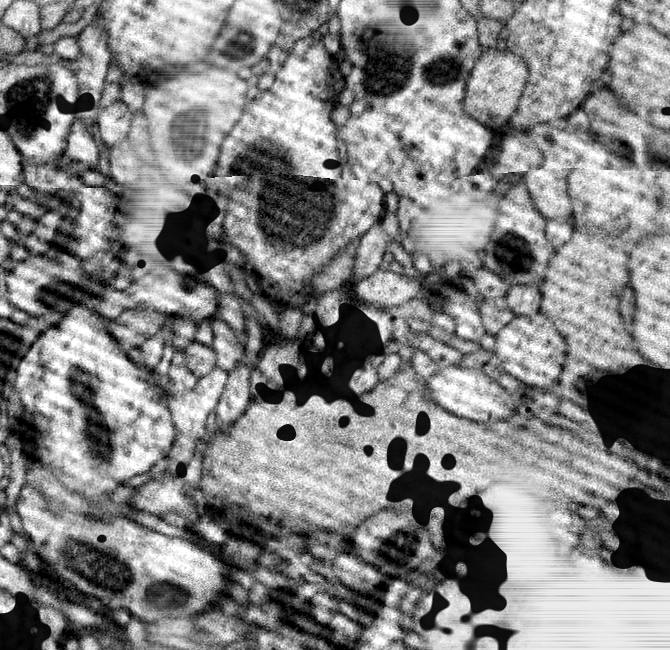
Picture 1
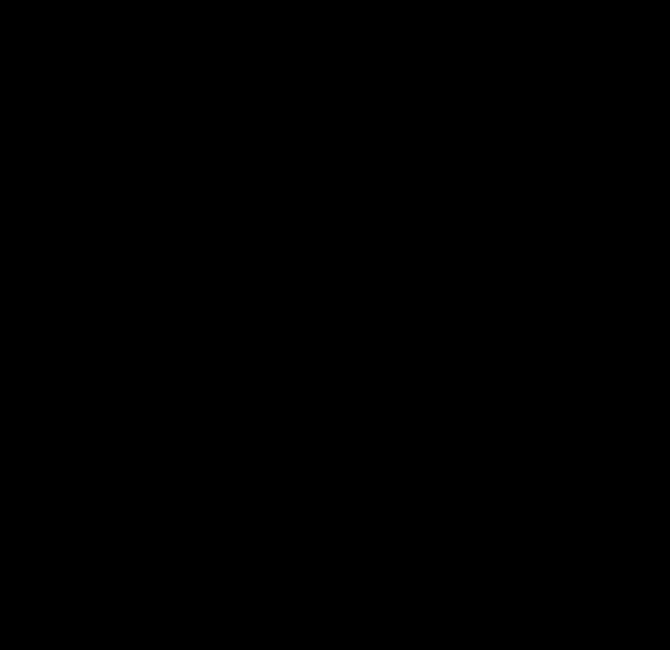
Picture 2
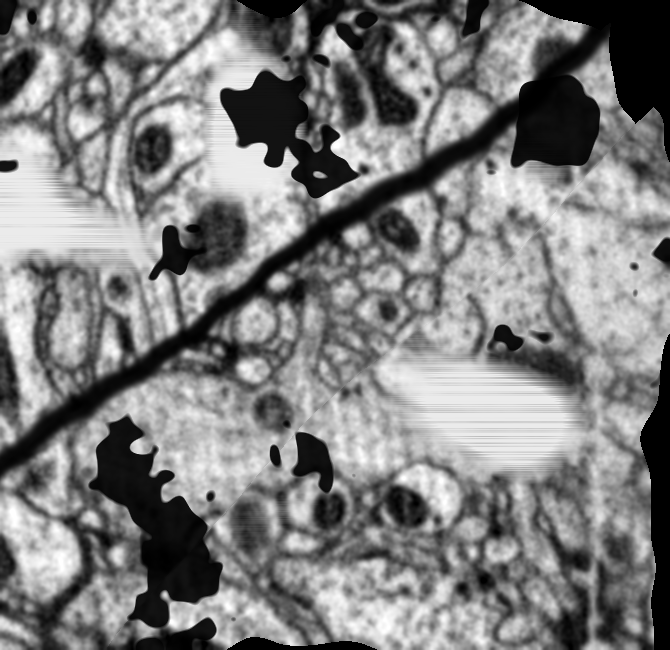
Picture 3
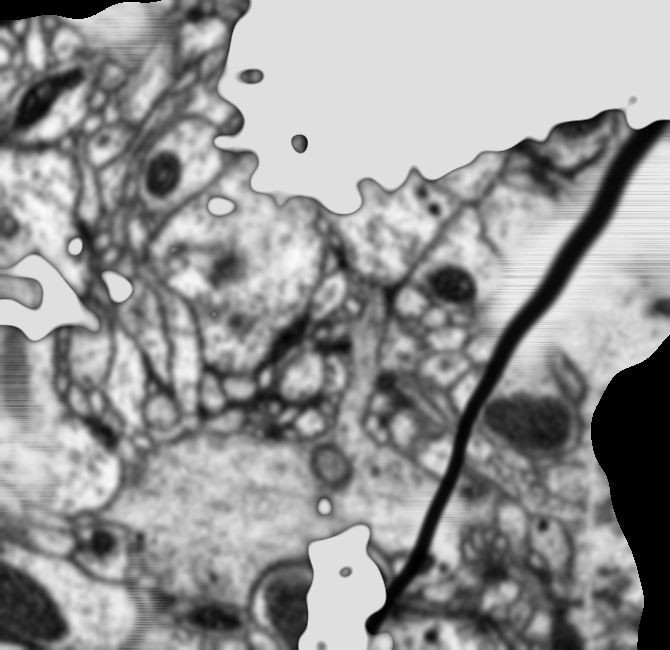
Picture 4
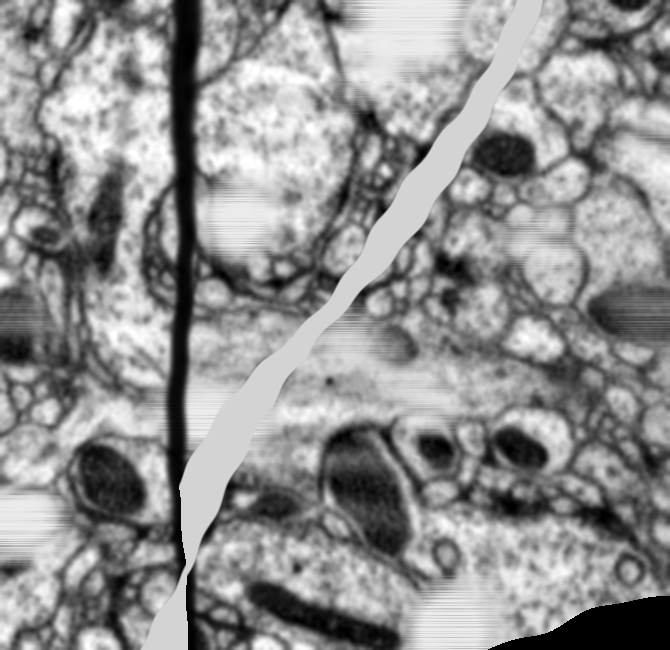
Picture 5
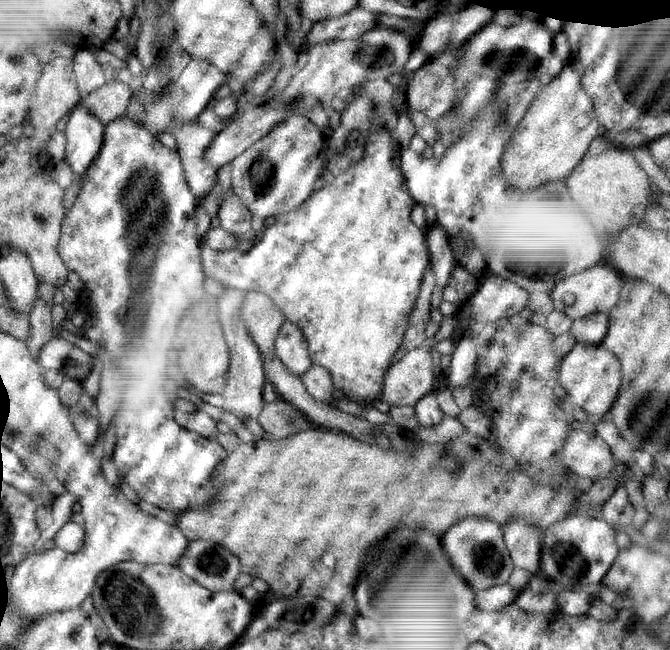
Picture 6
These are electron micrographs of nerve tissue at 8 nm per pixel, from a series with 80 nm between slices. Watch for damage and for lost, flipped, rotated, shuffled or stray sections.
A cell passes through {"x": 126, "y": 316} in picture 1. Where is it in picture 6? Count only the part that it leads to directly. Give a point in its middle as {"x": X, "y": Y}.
{"x": 203, "y": 357}

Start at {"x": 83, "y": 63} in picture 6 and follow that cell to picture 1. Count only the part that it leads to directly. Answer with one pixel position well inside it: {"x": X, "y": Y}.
{"x": 23, "y": 17}

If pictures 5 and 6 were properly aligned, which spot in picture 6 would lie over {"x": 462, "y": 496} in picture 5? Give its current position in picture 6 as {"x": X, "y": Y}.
{"x": 504, "y": 605}

